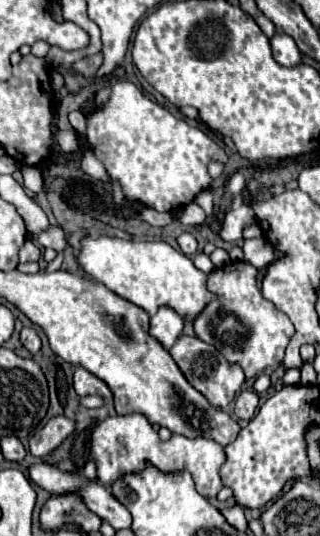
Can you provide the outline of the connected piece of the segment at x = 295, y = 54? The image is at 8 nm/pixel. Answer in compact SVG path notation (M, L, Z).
M275 33L271 37L271 49L273 49L273 57L277 63L285 65L285 67L293 67L301 63L301 51L297 49L295 41L285 35L285 33Z

